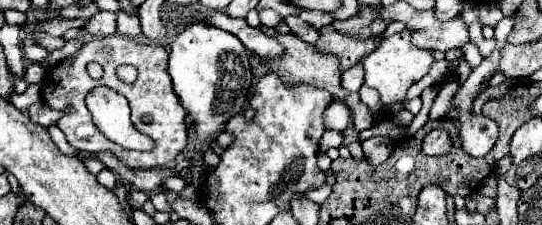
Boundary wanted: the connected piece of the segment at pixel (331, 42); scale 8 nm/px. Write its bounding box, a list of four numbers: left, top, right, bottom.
[316,25,380,69]

